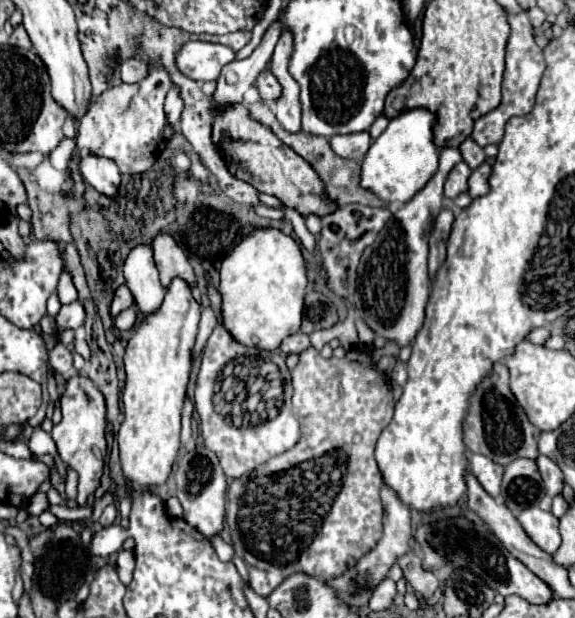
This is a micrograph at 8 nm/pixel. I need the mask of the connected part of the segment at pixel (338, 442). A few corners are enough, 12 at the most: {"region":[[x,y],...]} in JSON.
{"region":[[369,352],[299,356],[301,440],[233,480],[251,588],[343,576],[381,538]]}

